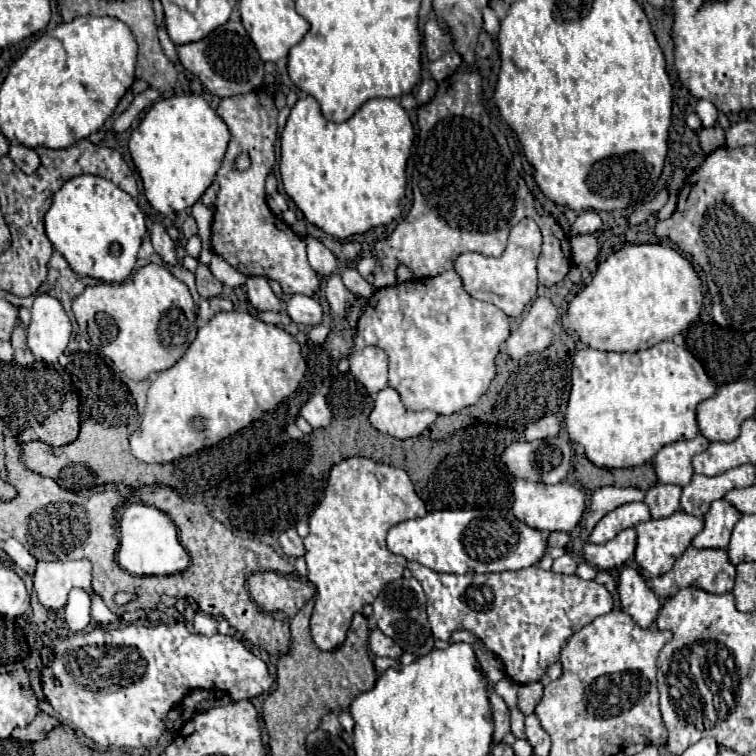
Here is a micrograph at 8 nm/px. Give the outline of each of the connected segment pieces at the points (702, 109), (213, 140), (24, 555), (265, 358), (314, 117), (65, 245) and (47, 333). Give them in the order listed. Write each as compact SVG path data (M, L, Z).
M698 101L698 105L696 105L696 113L698 113L698 117L700 117L704 129L710 129L710 127L716 125L718 111L716 111L716 107L714 107L710 101Z
M174 95L154 101L128 139L144 195L154 211L178 213L192 207L214 181L228 141L228 127L200 95Z
M8 539L8 541L2 543L2 549L8 553L8 557L10 557L20 569L24 569L28 575L34 575L36 559L24 549L24 545L20 545L20 541Z
M230 311L214 315L198 329L196 339L186 349L180 361L170 369L154 375L148 389L148 403L144 409L138 433L130 435L130 451L144 463L170 463L180 457L194 455L204 447L218 445L222 439L258 421L262 413L276 409L306 381L306 361L296 339L278 325L268 325L244 311Z
M302 97L292 107L280 143L280 175L284 191L304 217L324 233L346 239L356 233L366 233L372 227L388 225L402 213L400 199L406 191L406 161L414 143L414 127L396 99L368 99L348 121L332 123L322 117L314 97Z
M78 175L66 181L62 189L54 193L52 205L44 215L44 225L52 247L68 261L74 273L78 273L80 277L94 277L106 283L120 283L132 273L132 267L136 265L136 253L146 233L146 217L144 211L138 207L136 199L132 199L112 181L98 175Z
M40 293L32 305L32 323L26 329L26 343L36 359L56 363L66 351L70 339L70 319L60 301L48 293Z

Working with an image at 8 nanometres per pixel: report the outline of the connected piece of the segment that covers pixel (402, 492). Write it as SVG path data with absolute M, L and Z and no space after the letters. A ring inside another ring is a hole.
M352 457L336 463L330 469L330 477L324 489L324 499L310 517L310 533L304 537L304 559L308 565L308 581L316 585L316 603L310 619L312 639L318 649L332 651L344 643L352 615L372 603L376 595L394 579L400 579L406 569L406 559L386 549L386 533L400 521L418 519L426 515L424 501L416 495L414 485L406 471L374 463L366 457Z

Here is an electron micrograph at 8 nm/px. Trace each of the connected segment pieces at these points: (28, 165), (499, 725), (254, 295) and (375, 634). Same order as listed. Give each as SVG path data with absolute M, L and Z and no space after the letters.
M10 145L8 157L24 171L24 173L34 173L40 165L40 159L34 149L26 149L22 145Z
M488 689L492 709L494 709L494 741L500 743L502 737L510 731L510 709L506 707L504 699L496 695L494 689Z
M250 277L246 281L248 299L258 311L282 311L280 299L272 293L266 277Z
M372 629L370 631L368 647L378 657L392 657L392 659L396 659L398 655L402 655L402 649L390 637L386 637L380 629Z

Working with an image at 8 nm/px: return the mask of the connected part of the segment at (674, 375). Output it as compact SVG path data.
M662 341L650 349L636 353L610 353L596 349L580 349L572 361L572 389L564 411L564 427L568 437L584 447L586 457L596 467L638 467L654 459L668 443L696 437L696 405L716 393L716 385L708 379L700 361L674 341Z

